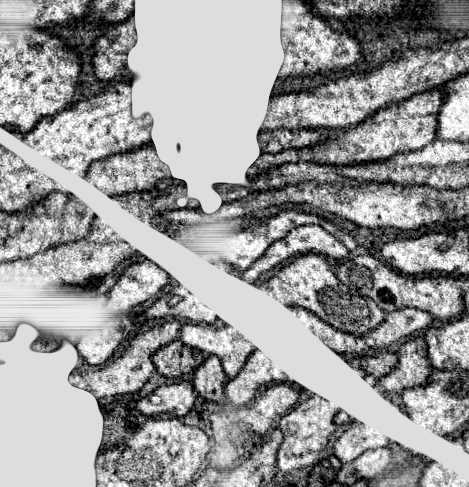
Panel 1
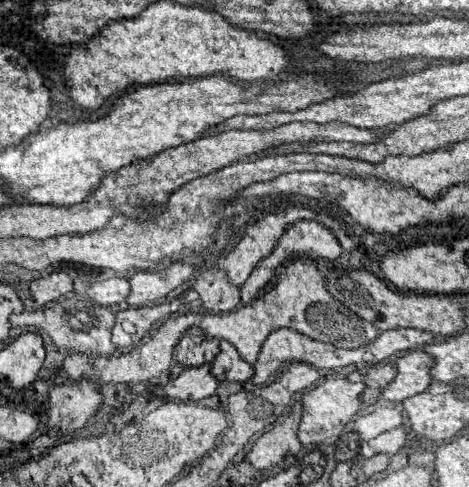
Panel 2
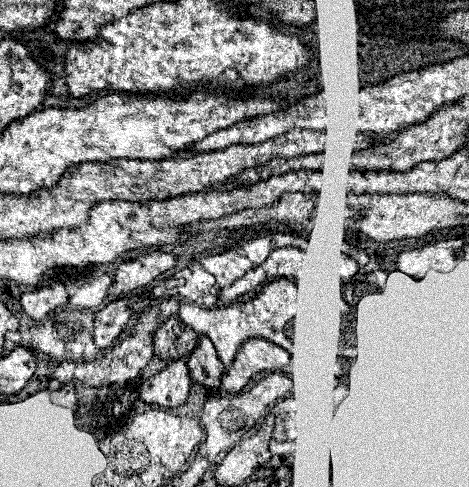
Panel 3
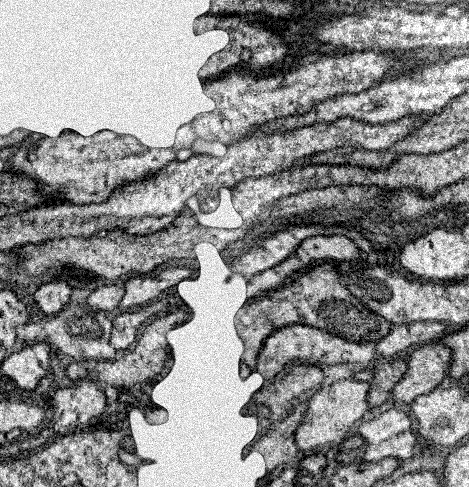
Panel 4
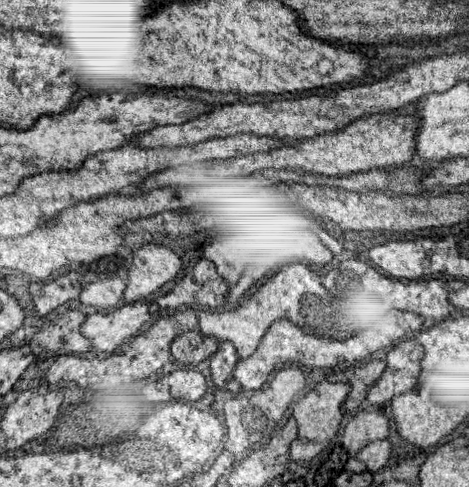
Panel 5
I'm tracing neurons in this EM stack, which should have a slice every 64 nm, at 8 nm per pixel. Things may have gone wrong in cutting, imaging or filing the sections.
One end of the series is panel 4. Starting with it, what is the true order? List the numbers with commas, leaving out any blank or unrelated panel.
4, 2, 3, 1, 5

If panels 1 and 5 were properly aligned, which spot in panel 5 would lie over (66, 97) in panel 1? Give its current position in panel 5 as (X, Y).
(60, 99)

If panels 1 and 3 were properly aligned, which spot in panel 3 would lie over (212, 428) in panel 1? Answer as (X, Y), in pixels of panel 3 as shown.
(201, 417)

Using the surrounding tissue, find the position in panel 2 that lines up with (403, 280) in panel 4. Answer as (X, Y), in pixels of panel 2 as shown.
(392, 290)

